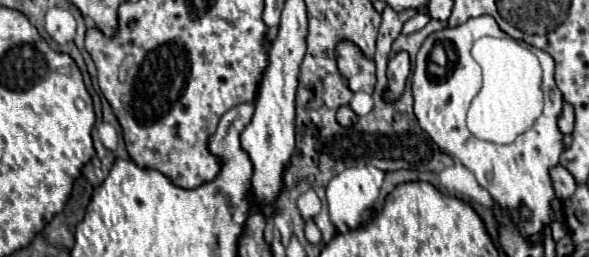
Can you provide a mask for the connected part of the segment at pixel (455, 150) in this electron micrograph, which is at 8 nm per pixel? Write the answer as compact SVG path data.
M479 16L461 26L445 28L427 36L421 50L417 52L415 72L411 78L415 116L419 120L419 126L431 136L431 140L439 146L439 150L443 154L457 158L467 170L471 170L477 182L493 196L493 200L503 210L513 212L525 206L531 212L529 218L525 216L517 218L519 232L523 234L525 240L531 240L531 236L543 234L545 226L553 222L563 222L563 212L553 208L553 200L557 196L551 182L551 170L559 166L559 158L565 150L563 132L557 126L557 120L563 110L563 94L559 92L553 80L553 58L539 48L531 48L541 62L545 90L545 108L533 130L519 136L513 144L507 146L497 146L471 136L471 132L465 126L471 102L469 96L473 96L469 94L469 80L481 80L481 68L475 64L471 56L471 46L481 36L497 36L497 34L501 34L497 22L491 16Z

